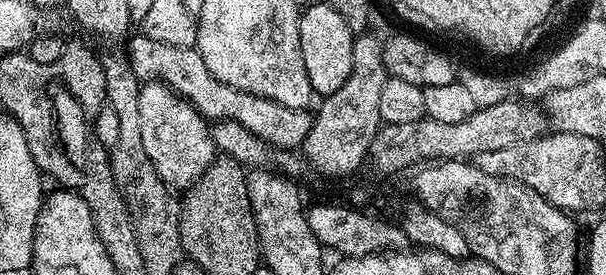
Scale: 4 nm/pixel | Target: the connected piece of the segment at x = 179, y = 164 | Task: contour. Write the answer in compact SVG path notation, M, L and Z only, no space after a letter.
M149 80L142 85L139 92L139 129L143 131L143 148L147 148L151 164L155 164L155 172L159 172L159 176L171 188L192 186L213 163L215 147L210 123L190 102L162 81Z

